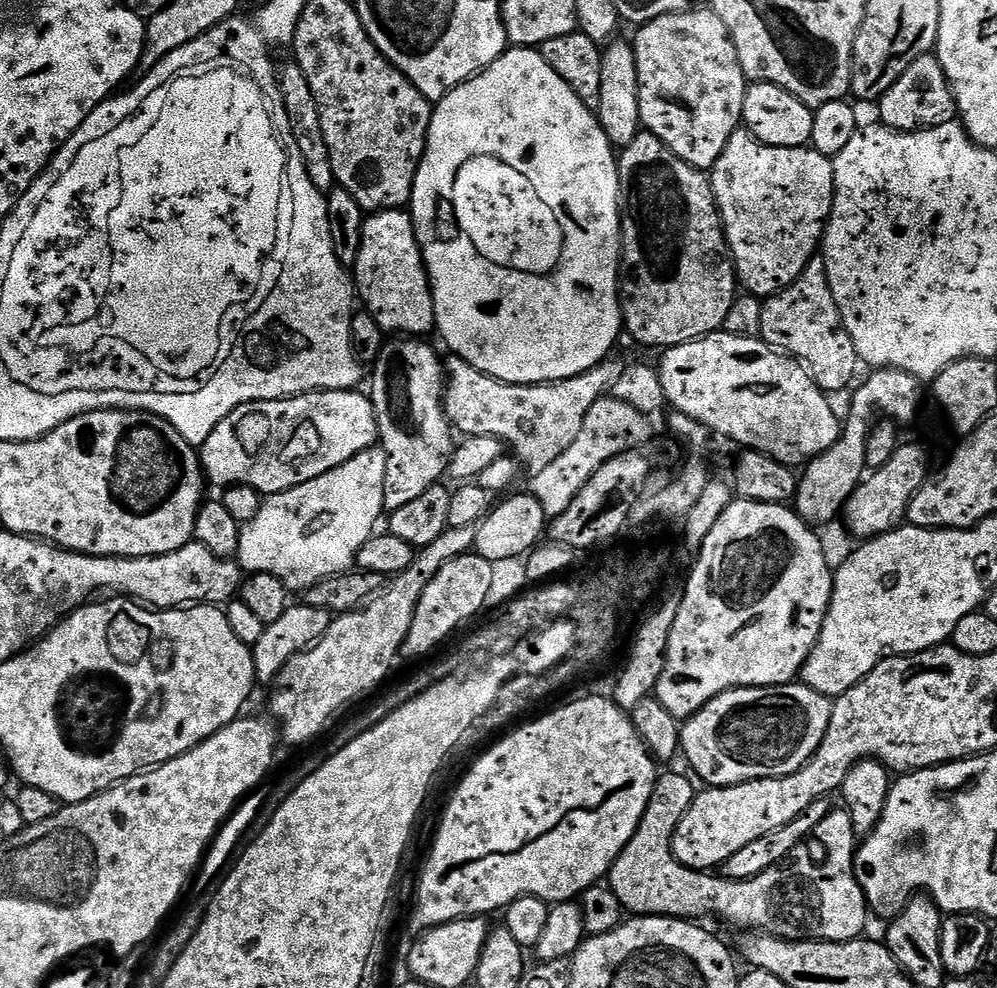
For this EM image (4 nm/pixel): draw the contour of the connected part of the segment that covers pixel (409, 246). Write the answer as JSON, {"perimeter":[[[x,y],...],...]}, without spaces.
{"perimeter":[[[391,208],[389,212],[373,212],[364,221],[362,230],[362,246],[358,250],[358,258],[354,269],[354,287],[358,293],[358,300],[361,305],[371,314],[374,322],[382,326],[385,334],[399,334],[404,338],[424,338],[436,327],[436,315],[434,314],[434,302],[432,301],[432,285],[428,282],[428,269],[424,267],[424,255],[420,253],[420,243],[416,240],[416,231],[412,225],[412,213],[408,210]]]}

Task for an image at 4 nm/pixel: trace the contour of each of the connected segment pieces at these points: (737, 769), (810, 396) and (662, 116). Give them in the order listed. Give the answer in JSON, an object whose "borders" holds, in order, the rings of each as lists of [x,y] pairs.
{"borders":[[[[793,682],[791,684],[779,684],[773,688],[735,688],[729,692],[723,692],[718,698],[714,698],[702,710],[698,710],[691,718],[683,721],[680,729],[680,751],[683,759],[688,759],[688,764],[693,768],[691,771],[697,777],[701,776],[705,785],[713,788],[725,788],[731,784],[745,784],[751,780],[773,780],[779,776],[789,776],[799,770],[802,765],[810,759],[818,750],[822,738],[826,734],[826,726],[830,726],[830,714],[832,713],[833,701],[829,697],[818,694],[813,688],[808,687],[803,682]]],[[[723,330],[712,332],[708,336],[702,337],[700,340],[691,340],[685,344],[674,344],[663,349],[664,357],[658,363],[658,371],[660,374],[660,381],[662,382],[662,390],[666,394],[668,404],[671,405],[675,411],[686,414],[686,418],[694,418],[694,422],[698,422],[702,426],[706,426],[709,433],[720,436],[725,436],[728,440],[733,440],[736,444],[741,444],[741,449],[751,450],[754,452],[761,452],[770,458],[774,458],[779,464],[786,464],[789,466],[807,465],[809,460],[815,460],[816,457],[822,455],[826,450],[830,450],[838,442],[840,437],[840,430],[842,427],[841,417],[836,417],[836,412],[832,409],[832,404],[829,397],[817,384],[812,380],[811,374],[807,368],[800,363],[799,360],[777,350],[771,348],[759,338],[742,338],[735,336]]],[[[675,12],[635,29],[640,123],[682,162],[710,170],[726,142],[741,127],[742,106],[750,84],[738,62],[734,42],[715,12]]]]}

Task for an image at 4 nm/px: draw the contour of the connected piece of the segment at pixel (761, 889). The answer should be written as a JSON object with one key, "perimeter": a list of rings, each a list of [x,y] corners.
{"perimeter":[[[680,772],[657,775],[648,809],[634,838],[626,842],[622,854],[618,854],[614,866],[608,871],[607,887],[612,889],[618,902],[622,902],[625,913],[633,917],[668,916],[672,920],[689,922],[704,922],[707,916],[717,916],[736,928],[748,928],[744,930],[777,936],[780,940],[829,940],[835,944],[843,944],[845,940],[858,940],[865,935],[864,927],[868,924],[870,909],[862,886],[858,886],[854,875],[858,837],[847,810],[840,806],[833,807],[832,812],[826,814],[822,822],[818,822],[808,839],[790,850],[788,859],[776,867],[749,880],[727,880],[722,874],[682,866],[672,853],[672,839],[678,830],[678,822],[682,822],[686,810],[690,810],[698,795],[698,788],[692,785],[693,777],[688,776],[683,776]]]}

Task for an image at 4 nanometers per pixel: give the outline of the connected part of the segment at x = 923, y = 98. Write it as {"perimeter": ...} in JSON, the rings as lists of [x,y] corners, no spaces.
{"perimeter":[[[935,54],[918,57],[908,67],[906,74],[902,74],[902,78],[898,78],[898,82],[894,82],[890,90],[886,90],[886,94],[878,102],[878,108],[879,123],[896,132],[921,132],[924,128],[942,126],[956,120],[958,116],[952,88],[942,70],[940,59]]]}

